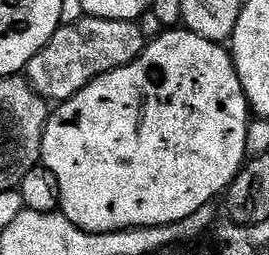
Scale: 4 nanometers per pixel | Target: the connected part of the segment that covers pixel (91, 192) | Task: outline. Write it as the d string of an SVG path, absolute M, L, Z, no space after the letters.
M165 29L160 34L158 39L150 38L146 42L145 51L135 61L131 61L131 65L123 65L123 69L115 69L91 81L91 85L75 93L75 97L60 104L47 121L41 146L41 163L51 173L55 173L55 181L59 181L60 214L65 215L67 221L71 221L79 229L91 233L107 233L127 231L130 227L166 227L169 223L178 223L191 217L199 209L210 206L216 195L217 198L224 196L247 162L247 129L251 122L251 108L233 64L230 48L199 37L188 29Z

